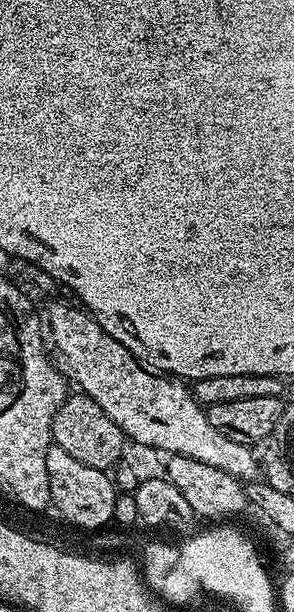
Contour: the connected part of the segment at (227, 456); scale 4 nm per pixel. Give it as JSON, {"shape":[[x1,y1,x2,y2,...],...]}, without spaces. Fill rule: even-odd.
{"shape":[[53,300,53,303,51,303,49,306,49,330,51,332,51,338,55,348,59,352,62,360,65,362,68,368,66,368,66,371,68,372,70,379,72,381,74,379,78,385,76,387,82,393,88,395,89,398,95,400,95,402,99,404,101,408,103,408,103,412,105,412,107,416,110,416,111,420,114,420,115,424,119,425,121,433,124,434,128,439,139,442,139,444,153,446,155,449,159,449,165,454,183,454,185,456,191,456,192,459,200,459,202,460,203,464,210,464,212,467,219,468,220,471,225,471,228,474,235,476,242,482,254,481,258,477,259,462,257,458,255,460,252,452,250,451,252,449,246,443,233,441,230,437,223,436,223,434,219,432,217,428,212,427,211,422,206,418,205,410,202,408,200,403,194,400,192,391,186,386,184,381,172,376,169,377,162,374,159,375,158,373,151,371,148,367,145,367,142,363,138,362,137,358,128,352,127,348,123,347,123,344,119,344,119,342,115,340,113,336,109,336,107,332,103,330,103,328,99,327,98,322,95,321,94,318,90,317,88,311,85,311,80,307,69,306,67,303,60,300]]}

